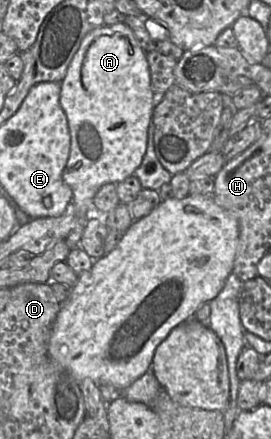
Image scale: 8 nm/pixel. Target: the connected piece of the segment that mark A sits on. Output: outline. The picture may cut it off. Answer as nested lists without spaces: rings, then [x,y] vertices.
[[[126,23],[103,25],[83,38],[61,81],[60,94],[71,138],[63,180],[73,191],[78,217],[78,224],[65,239],[70,249],[79,245],[89,220],[102,212],[93,201],[99,188],[133,176],[141,165],[154,109],[153,94],[146,52]]]

